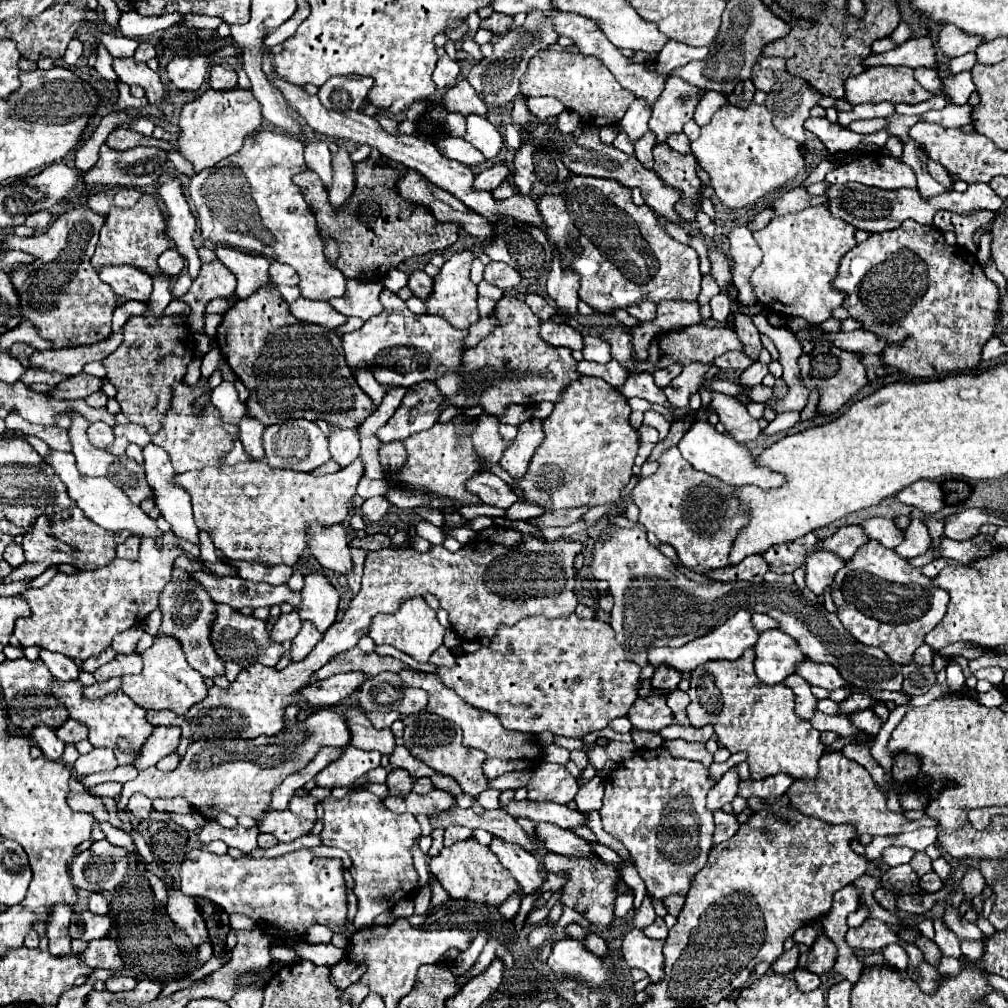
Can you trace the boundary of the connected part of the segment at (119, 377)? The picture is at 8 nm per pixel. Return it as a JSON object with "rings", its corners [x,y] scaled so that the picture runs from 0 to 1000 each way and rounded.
{"rings":[[[130,313],[128,319],[122,323],[124,337],[122,341],[102,357],[106,365],[106,377],[116,385],[114,397],[120,403],[120,409],[134,421],[142,421],[148,431],[156,429],[160,423],[160,417],[164,415],[164,407],[168,407],[168,395],[172,393],[172,381],[176,377],[182,377],[186,361],[191,355],[193,339],[191,339],[191,329],[180,321],[176,323],[172,319],[172,313],[162,313],[162,315],[144,315],[144,313]]]}

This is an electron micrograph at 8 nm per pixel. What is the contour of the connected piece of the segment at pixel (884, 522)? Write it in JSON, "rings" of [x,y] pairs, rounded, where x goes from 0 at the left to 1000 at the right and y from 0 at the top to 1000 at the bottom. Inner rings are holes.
{"rings":[[[862,514],[854,522],[858,524],[860,532],[864,532],[864,536],[874,538],[878,544],[890,544],[898,534],[898,528],[892,526],[888,518],[880,514]]]}

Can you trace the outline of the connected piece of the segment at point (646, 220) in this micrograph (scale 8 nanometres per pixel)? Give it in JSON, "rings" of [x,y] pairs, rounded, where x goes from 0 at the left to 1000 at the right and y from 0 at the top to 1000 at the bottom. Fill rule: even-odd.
{"rings":[[[568,175],[561,181],[561,190],[555,194],[537,194],[533,206],[543,224],[543,236],[557,250],[559,262],[570,268],[576,276],[574,296],[582,300],[592,310],[606,310],[614,306],[622,306],[624,302],[632,302],[634,298],[658,300],[658,298],[682,298],[689,300],[695,288],[695,270],[691,250],[676,240],[670,240],[658,224],[652,220],[648,208],[644,204],[630,204],[626,200],[626,188],[612,183],[610,179],[596,179],[586,175]],[[566,238],[576,242],[576,250],[570,252],[563,246]]]}

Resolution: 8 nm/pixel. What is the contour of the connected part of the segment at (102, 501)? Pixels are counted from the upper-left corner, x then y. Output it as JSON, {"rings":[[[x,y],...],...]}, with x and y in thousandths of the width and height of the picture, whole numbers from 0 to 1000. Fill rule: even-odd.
{"rings":[[[51,446],[49,452],[43,454],[43,460],[47,460],[47,462],[53,464],[53,468],[66,482],[66,492],[82,506],[82,510],[90,518],[98,520],[104,526],[112,526],[112,528],[118,528],[118,526],[124,526],[126,524],[126,526],[132,526],[132,530],[136,530],[140,534],[154,534],[154,536],[160,536],[162,534],[162,530],[154,522],[154,516],[150,516],[138,502],[134,502],[124,492],[124,488],[120,488],[120,484],[112,482],[104,474],[88,474],[88,472],[78,470],[78,466],[74,464],[74,452],[72,450]]]}

